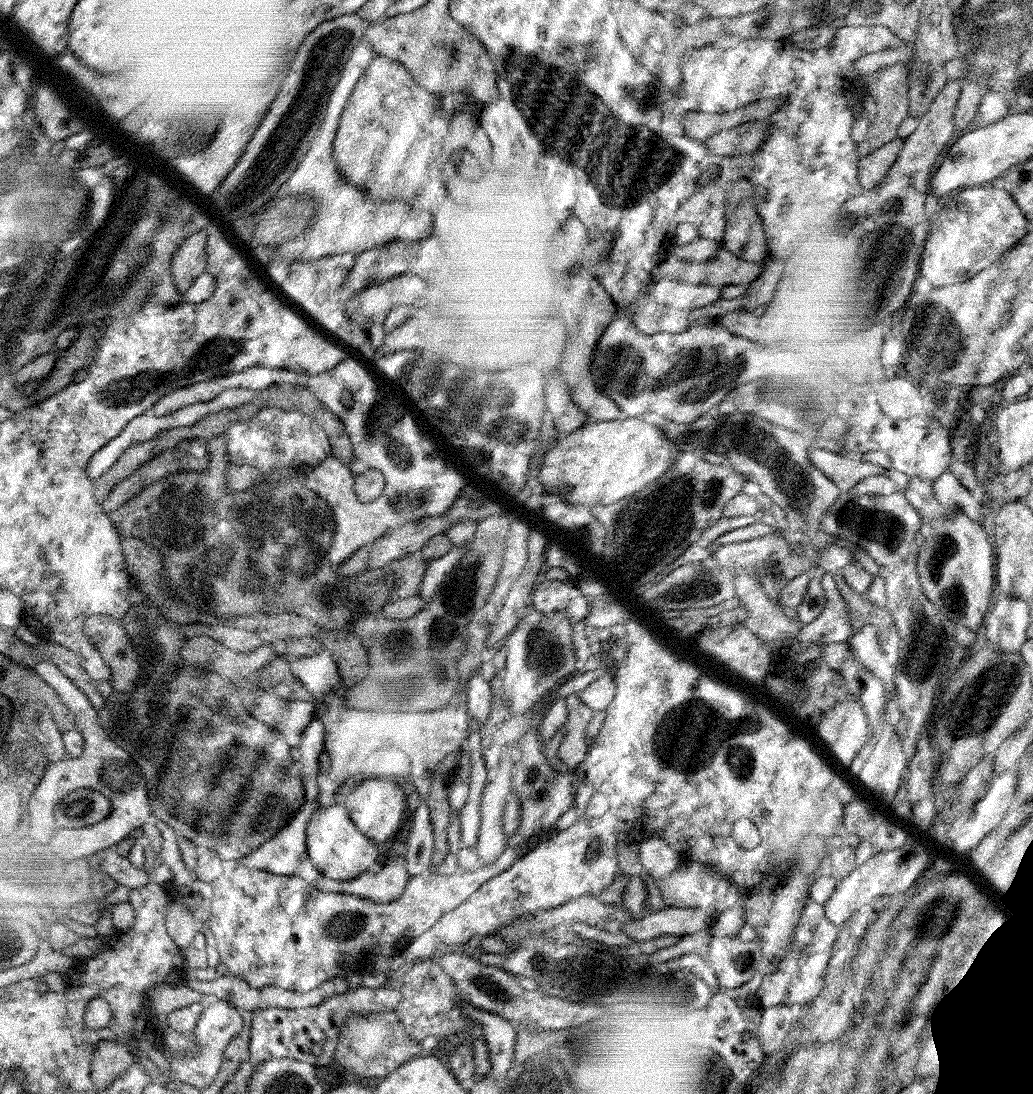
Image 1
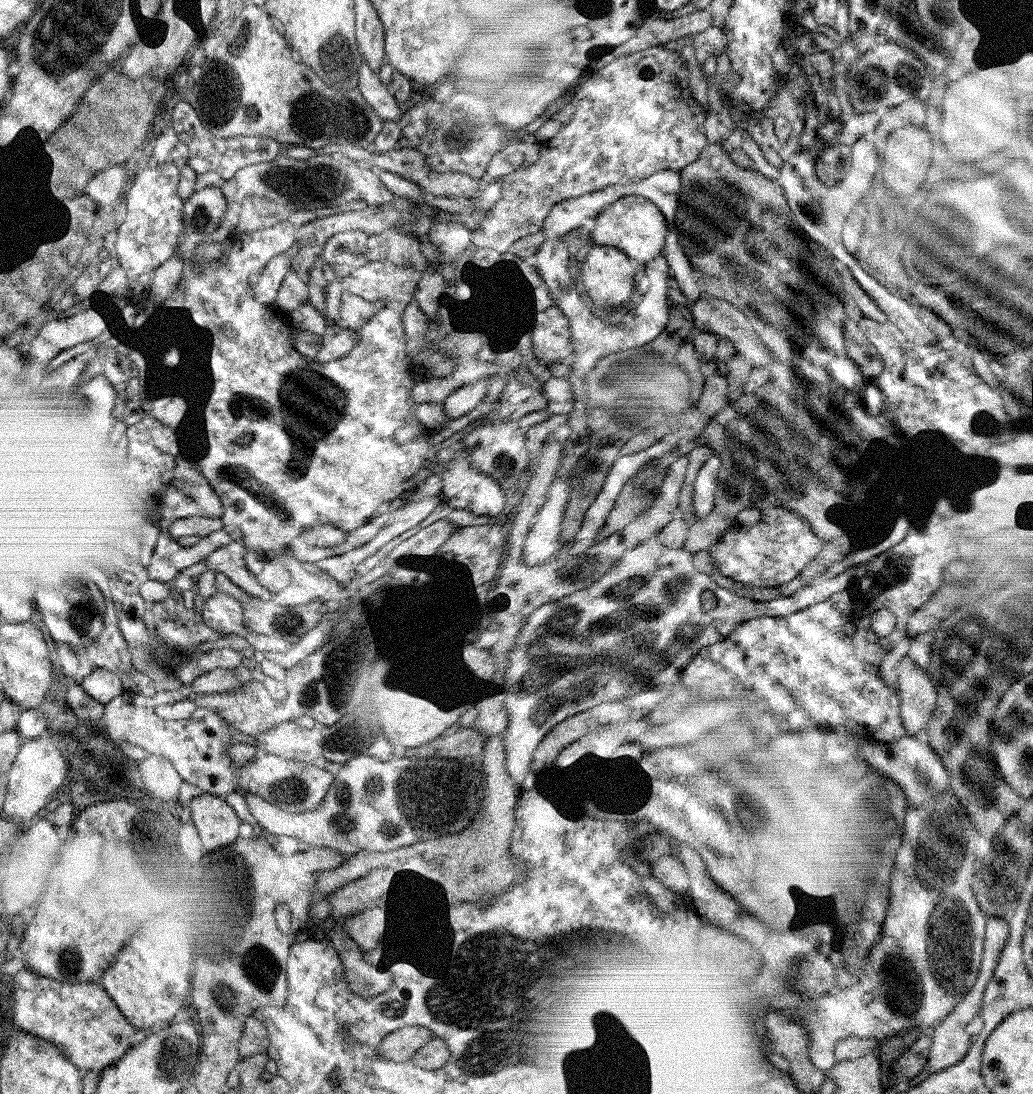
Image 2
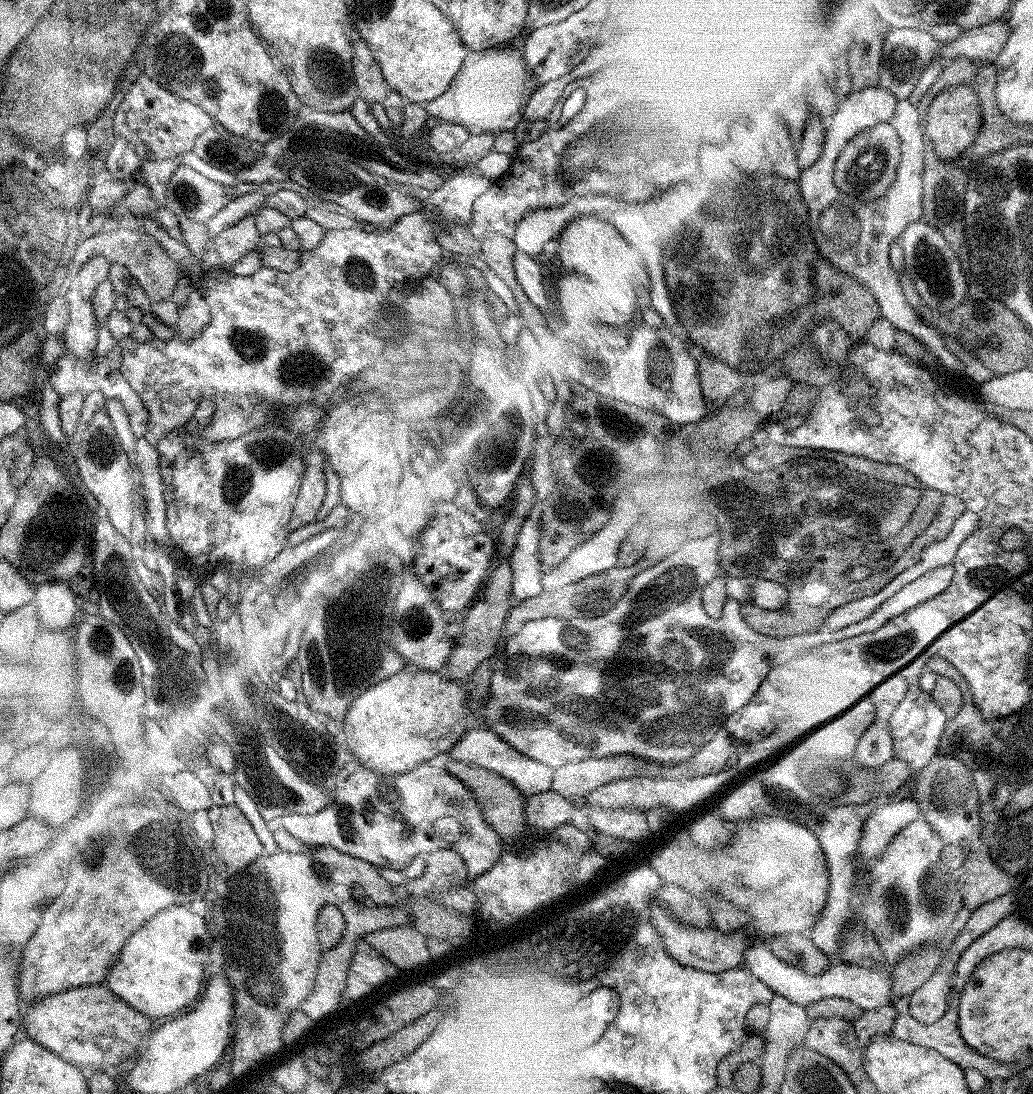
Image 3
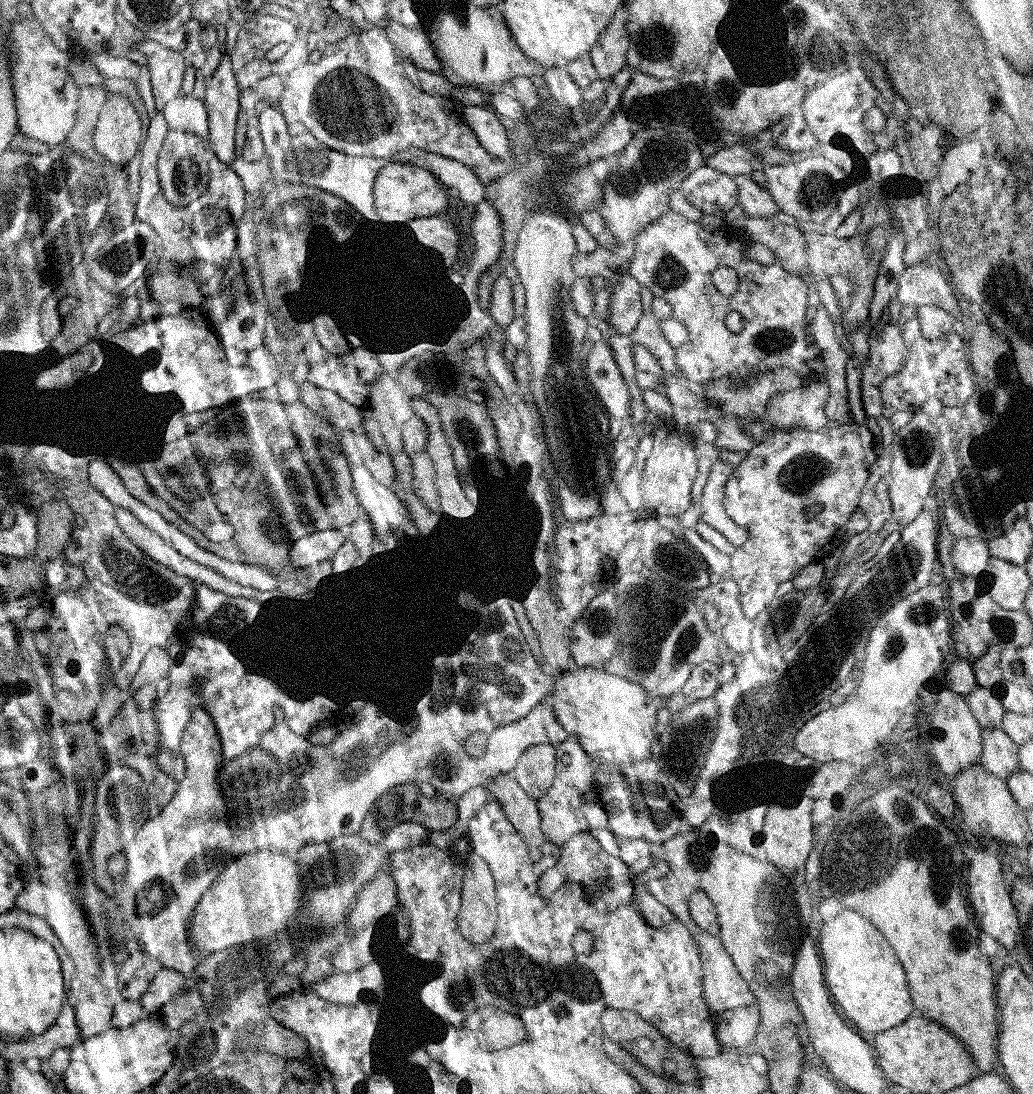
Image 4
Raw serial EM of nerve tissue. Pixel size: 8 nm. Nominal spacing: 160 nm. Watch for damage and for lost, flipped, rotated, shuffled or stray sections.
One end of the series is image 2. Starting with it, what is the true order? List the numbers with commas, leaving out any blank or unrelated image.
2, 1, 3, 4

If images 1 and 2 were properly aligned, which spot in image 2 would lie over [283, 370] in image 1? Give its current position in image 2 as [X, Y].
[783, 607]

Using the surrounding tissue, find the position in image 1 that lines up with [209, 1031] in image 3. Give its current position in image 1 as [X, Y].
[946, 171]

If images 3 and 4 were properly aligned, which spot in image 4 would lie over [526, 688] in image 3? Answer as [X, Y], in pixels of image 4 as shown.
[500, 661]

